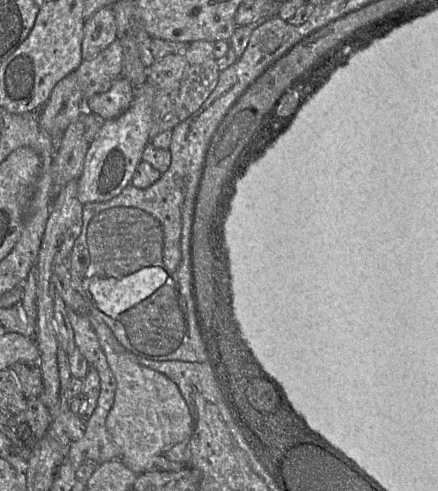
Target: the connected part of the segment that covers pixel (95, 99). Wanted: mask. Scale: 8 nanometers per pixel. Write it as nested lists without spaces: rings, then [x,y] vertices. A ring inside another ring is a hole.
[[[120,76],[108,91],[88,98],[85,108],[104,120],[113,119],[130,107],[134,96],[135,87],[125,77]]]

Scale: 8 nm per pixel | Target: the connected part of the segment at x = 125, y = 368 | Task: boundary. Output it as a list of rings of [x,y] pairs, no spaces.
[[[91,313],[87,315],[116,379],[112,408],[106,429],[120,450],[120,460],[139,475],[155,469],[155,458],[190,436],[193,427],[188,405],[178,386],[164,374],[142,366],[137,357],[124,348],[111,329]]]

